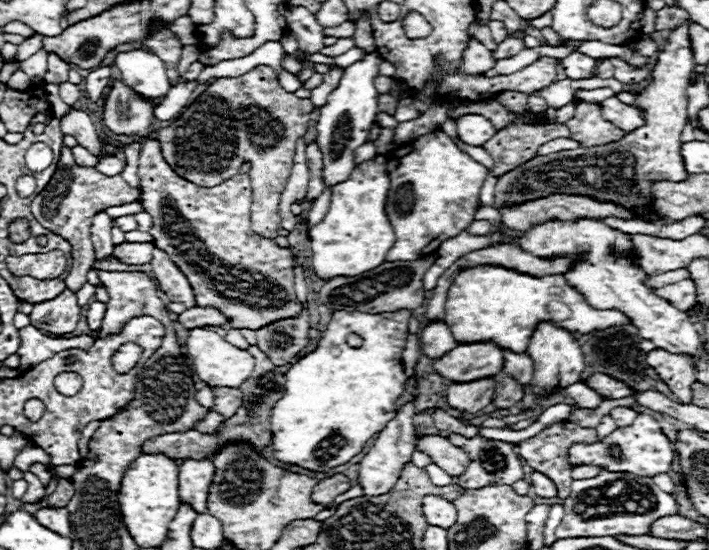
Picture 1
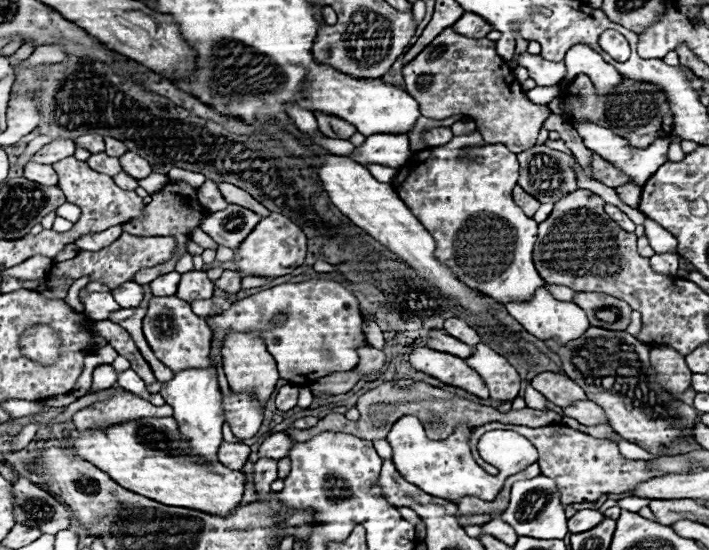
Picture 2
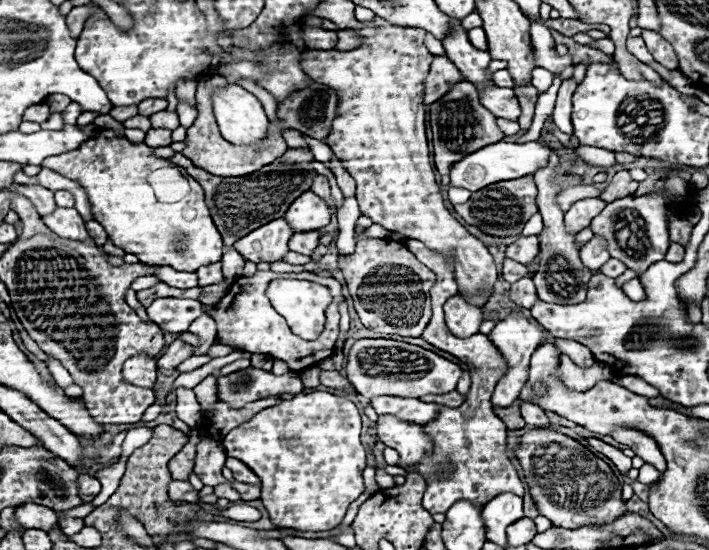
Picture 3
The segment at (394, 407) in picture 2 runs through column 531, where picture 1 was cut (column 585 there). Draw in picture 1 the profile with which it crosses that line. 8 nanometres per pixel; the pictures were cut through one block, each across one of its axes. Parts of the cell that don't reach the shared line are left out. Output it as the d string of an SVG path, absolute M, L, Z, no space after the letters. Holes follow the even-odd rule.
M624 398L624 400L606 400L602 402L598 408L590 410L590 408L576 408L568 420L574 420L580 426L588 426L588 428L596 428L602 420L604 414L608 414L612 408L616 408L616 404L622 406L630 406L634 404L634 398Z

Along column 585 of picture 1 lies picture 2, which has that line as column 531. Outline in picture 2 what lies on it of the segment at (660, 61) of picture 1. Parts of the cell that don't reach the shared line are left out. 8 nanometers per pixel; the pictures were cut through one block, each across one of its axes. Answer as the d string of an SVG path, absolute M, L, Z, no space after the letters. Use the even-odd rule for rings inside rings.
M534 146L518 154L518 184L540 202L556 202L576 186L572 158L548 146Z

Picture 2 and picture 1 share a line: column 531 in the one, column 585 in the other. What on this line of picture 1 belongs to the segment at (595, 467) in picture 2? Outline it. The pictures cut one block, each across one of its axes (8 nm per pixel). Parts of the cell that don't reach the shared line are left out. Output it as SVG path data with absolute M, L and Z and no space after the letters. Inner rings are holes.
M556 422L556 424L550 424L546 430L542 430L540 434L528 438L528 440L522 440L518 442L518 454L526 460L528 466L532 466L534 470L550 476L550 480L554 480L556 488L558 488L558 498L566 498L570 496L570 484L572 484L572 466L568 464L568 446L572 442L594 442L596 440L596 430L594 428L582 428L578 424L570 424L570 422Z

